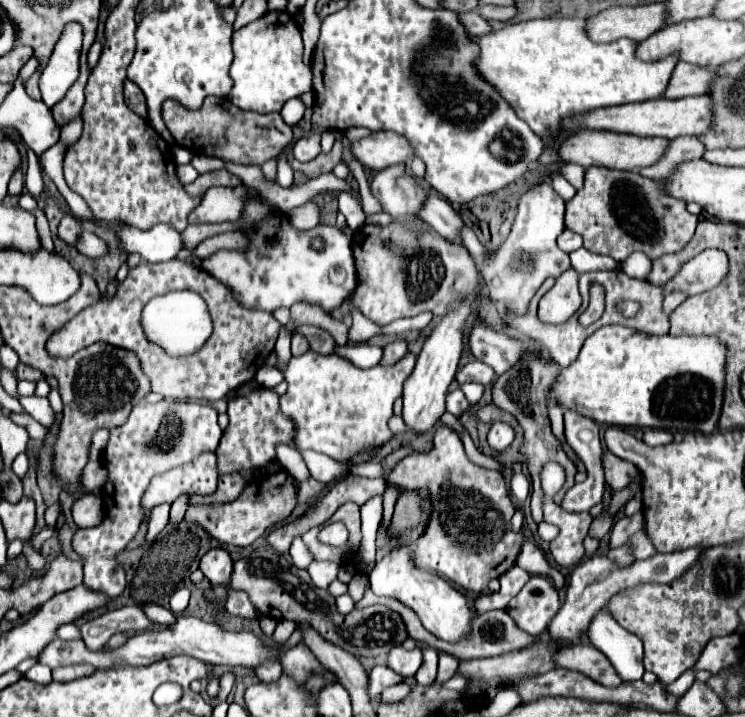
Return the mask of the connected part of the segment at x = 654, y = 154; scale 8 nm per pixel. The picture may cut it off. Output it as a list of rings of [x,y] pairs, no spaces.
[[[582,129],[572,133],[572,137],[566,137],[560,145],[560,155],[566,163],[580,163],[584,169],[596,165],[596,167],[612,167],[622,171],[634,171],[648,165],[658,163],[664,153],[668,151],[670,141],[660,137],[636,137],[636,135],[624,135],[624,133],[612,133],[612,131],[592,131]]]

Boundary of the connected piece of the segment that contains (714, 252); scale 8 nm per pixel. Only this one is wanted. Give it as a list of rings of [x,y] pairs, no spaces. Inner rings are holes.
[[[706,249],[690,259],[682,271],[664,285],[666,293],[686,289],[688,295],[704,293],[720,285],[728,275],[728,255],[720,249]]]

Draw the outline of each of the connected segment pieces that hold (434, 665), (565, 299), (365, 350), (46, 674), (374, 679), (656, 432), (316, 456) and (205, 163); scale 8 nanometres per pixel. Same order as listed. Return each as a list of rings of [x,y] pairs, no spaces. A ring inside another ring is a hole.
[[[422,645],[422,655],[424,655],[424,663],[414,675],[414,679],[418,685],[432,685],[438,671],[438,651],[430,645]]]
[[[574,269],[564,271],[556,285],[540,299],[538,317],[548,325],[566,323],[580,309],[580,293],[578,293],[578,273]]]
[[[356,343],[356,345],[346,345],[346,347],[336,347],[334,349],[340,357],[348,359],[352,365],[360,369],[368,369],[379,364],[382,357],[382,347],[370,345],[370,343]]]
[[[40,663],[34,665],[32,669],[28,669],[24,677],[30,679],[30,681],[36,681],[36,683],[48,683],[48,681],[52,681],[50,667],[48,667],[48,665],[40,665]]]
[[[376,665],[370,673],[368,673],[368,693],[370,697],[378,697],[386,687],[392,687],[392,685],[398,685],[402,683],[404,677],[394,673],[392,669],[388,669],[386,665]]]
[[[646,429],[644,431],[644,443],[649,446],[666,445],[672,441],[672,433],[660,431],[660,429]]]
[[[304,451],[302,457],[310,469],[310,475],[326,487],[330,487],[336,479],[340,479],[348,473],[348,465],[350,465],[348,461],[334,461],[316,451]]]
[[[194,155],[192,161],[190,161],[192,167],[196,167],[198,173],[208,173],[208,171],[216,171],[216,169],[222,169],[224,167],[224,161],[222,159],[216,159],[216,157],[204,157],[204,155]]]

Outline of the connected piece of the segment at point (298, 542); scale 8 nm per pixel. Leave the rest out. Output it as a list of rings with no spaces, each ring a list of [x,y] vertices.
[[[298,535],[298,537],[294,537],[292,547],[290,547],[290,555],[292,555],[292,563],[296,563],[296,565],[298,565],[298,567],[302,567],[302,569],[306,569],[306,565],[314,561],[314,559],[312,559],[312,555],[308,553],[306,545],[302,543],[302,537],[300,537],[300,535]]]

